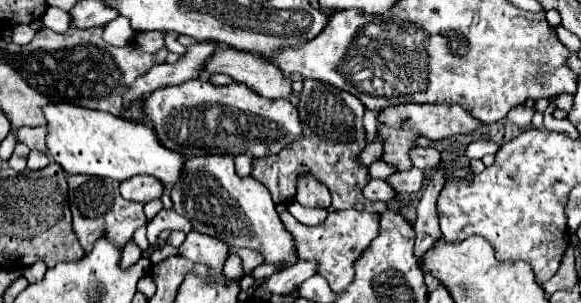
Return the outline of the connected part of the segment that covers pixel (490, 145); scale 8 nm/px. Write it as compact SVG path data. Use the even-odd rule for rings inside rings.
M476 140L468 146L468 152L466 156L468 158L482 158L484 154L496 154L498 152L498 144L496 142L490 142L490 140Z

